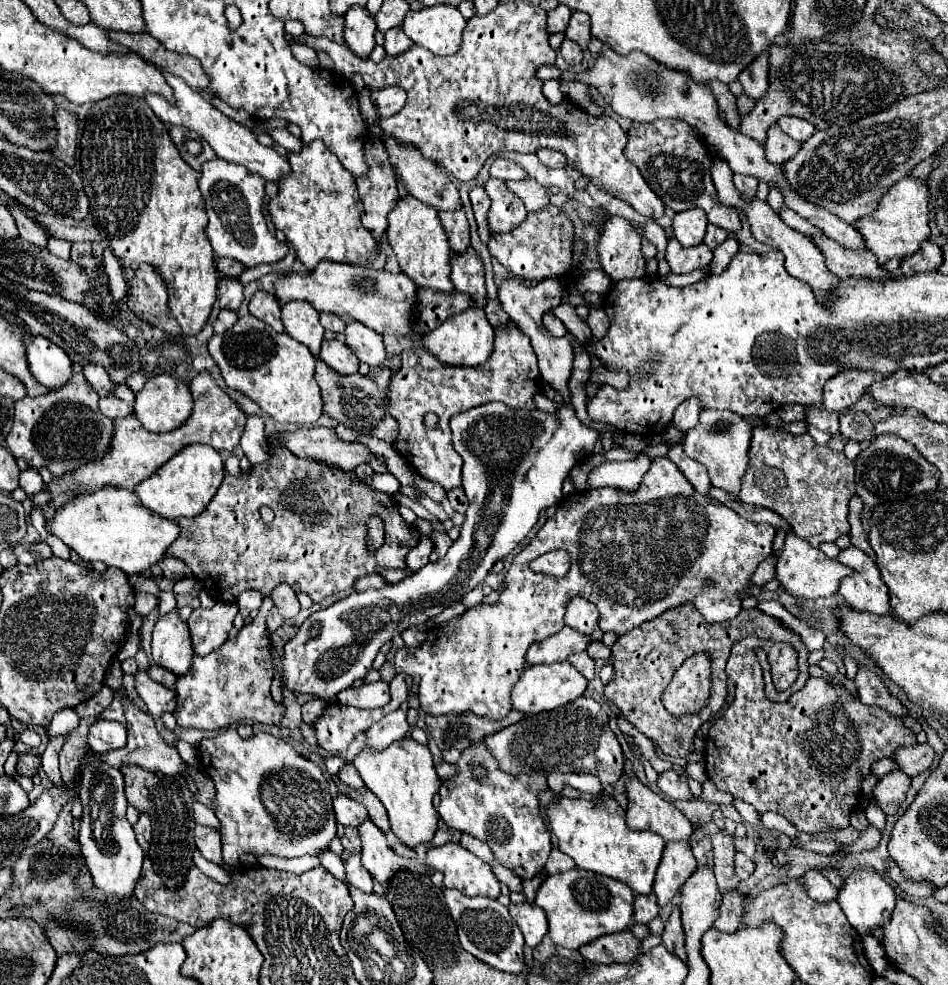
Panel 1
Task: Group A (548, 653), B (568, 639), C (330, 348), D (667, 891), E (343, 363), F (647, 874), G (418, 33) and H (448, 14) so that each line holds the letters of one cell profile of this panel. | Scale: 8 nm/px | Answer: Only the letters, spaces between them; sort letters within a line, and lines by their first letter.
A B
C E
D
F
G H

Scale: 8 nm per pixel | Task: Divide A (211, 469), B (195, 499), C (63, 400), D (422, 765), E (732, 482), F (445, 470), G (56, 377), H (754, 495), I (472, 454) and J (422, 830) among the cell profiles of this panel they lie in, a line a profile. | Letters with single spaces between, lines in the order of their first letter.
A B
C
D J
E
F
G
H
I

